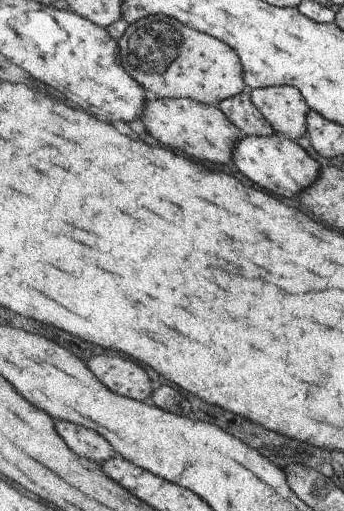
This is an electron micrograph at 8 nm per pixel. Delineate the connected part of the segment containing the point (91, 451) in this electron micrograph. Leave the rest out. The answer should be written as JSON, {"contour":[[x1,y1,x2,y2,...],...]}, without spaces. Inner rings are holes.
{"contour":[[57,421,60,436,67,442,69,449,82,458,96,461,99,465,117,455,116,450,97,430,73,425,68,421]]}

